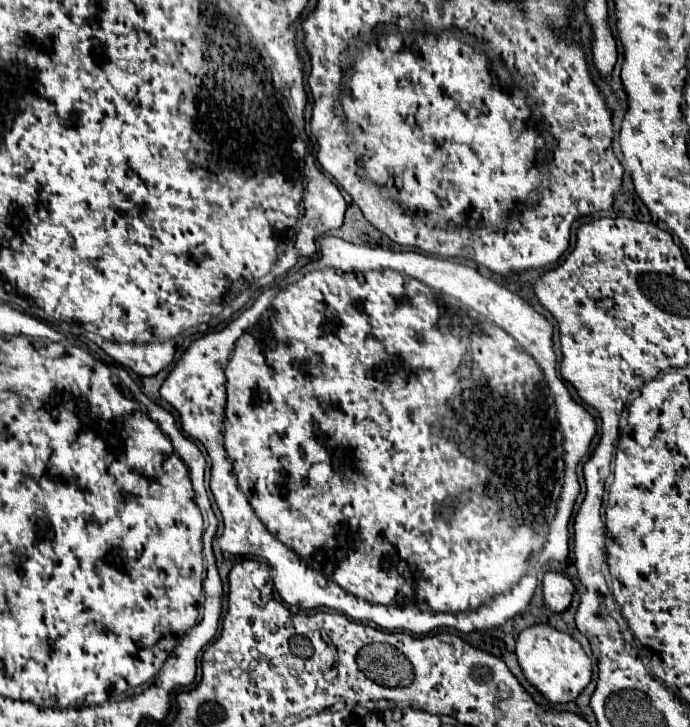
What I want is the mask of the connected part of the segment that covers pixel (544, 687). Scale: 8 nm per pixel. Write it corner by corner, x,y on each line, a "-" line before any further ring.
547,624
523,630
516,640
515,654
527,682
545,698
549,706
573,702
591,682
591,662
581,644
569,634
557,632

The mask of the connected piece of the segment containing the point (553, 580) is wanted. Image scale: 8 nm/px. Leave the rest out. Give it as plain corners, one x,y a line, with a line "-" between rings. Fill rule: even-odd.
547,572
543,578
543,604
547,610
559,614
565,612
571,604
575,586
573,582
559,572

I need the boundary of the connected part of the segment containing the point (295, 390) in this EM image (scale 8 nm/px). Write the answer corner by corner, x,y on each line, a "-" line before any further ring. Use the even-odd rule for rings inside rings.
325,236
325,238
321,238
319,240
319,250
321,250
321,256
317,258
317,260
313,260
313,262
309,262
309,268
313,270
313,272
307,272
305,276
303,276
303,270
301,272
297,272
295,276
289,276
289,278
285,278
285,284
289,284
289,286
285,286
283,290
279,290
277,292
277,296
275,296
275,290
269,290
269,292
263,292
257,300
255,300
255,304
251,306
251,308
247,308
247,310
243,310
233,322
229,322
221,332
211,332
211,334
205,334
205,336
201,336
199,340
195,340
195,342
191,342
191,346
185,350
185,354
177,360
177,364
173,366
173,370
169,372
169,376
165,378
165,382
163,382
163,386
161,386
161,398
163,400
167,400
177,412
179,412
179,418
181,418
181,428
183,428
183,432
185,434
189,434
191,438
195,438
195,440
199,440
203,446
205,446
205,450
207,450
207,454
209,454
209,458
211,458
211,492
213,492
213,496
215,496
215,502
217,502
217,508
221,510
221,516
223,516
223,534
217,538
217,544
219,544
219,548
223,550
223,552
229,552
229,554
233,554
233,556
247,556
247,554
251,554
251,556
261,556
261,558
265,558
267,562
269,562
269,566
271,566
271,578
273,578
273,582
275,582
275,590
279,592
279,596
281,596
281,600
287,604
287,606
293,606
293,608
299,608
299,610
317,610
317,608
331,608
331,610
337,610
337,612
341,612
341,614
345,614
345,616
349,616
351,620
355,620
355,622
373,622
375,626
379,626
379,628
383,628
383,630
403,630
403,632
413,632
413,634
429,634
431,630
435,630
435,628
453,628
453,630
459,630
459,632
463,632
463,634
471,634
471,632
483,632
483,630
491,630
491,628
497,628
497,626
501,626
501,624
505,624
509,618
515,618
519,612
523,612
525,610
525,606
529,604
529,600
531,600
531,596
533,596
533,592
537,587
537,578
535,576
523,576
525,572
527,572
527,566
529,566
529,558
531,558
531,554
535,554
535,552
539,552
541,550
541,546
543,546
543,542
545,542
545,536
547,536
547,542
545,542
545,546
543,546
543,550
541,550
541,554
539,554
539,566
545,566
545,564
549,564
549,562
563,562
565,558
567,558
567,554
569,554
569,522
567,522
567,514
569,514
569,520
571,520
571,512
573,512
573,504
575,504
575,500
577,500
577,496
579,496
579,482
577,482
577,474
575,474
575,468
577,468
577,464
581,462
581,458
583,456
587,456
587,452
589,452
589,444
591,444
591,440
593,440
593,436
595,436
595,422
593,422
593,418
591,418
591,414
583,408
583,406
579,406
577,402
573,402
573,398
571,398
571,394
569,394
569,390
567,390
567,386
565,386
565,382
560,379
560,376
557,375
556,369
556,354
553,352
553,342
551,342
551,324
541,316
541,314
537,314
523,298
519,298
515,292
509,292
507,288
503,288
503,286
499,286
497,282
493,282
493,280
489,280
489,278
485,278
485,276
481,276
475,268
469,268
469,266
465,266
465,264
459,264
459,262
449,262
449,260
441,260
441,258
433,258
433,256
423,256
423,254
417,254
417,252
391,252
391,250
383,250
383,248
367,248
367,246
357,246
357,244
351,244
351,242
345,242
345,240
341,240
341,238
333,238
333,236
-
433,290
439,290
439,292
443,292
443,294
447,294
447,296
453,296
453,298
457,298
457,300
461,300
465,306
469,306
469,308
473,308
473,310
477,310
479,314
483,314
483,316
479,316
477,312
473,312
471,310
471,316
469,314
465,314
463,316
463,320
443,320
443,318
447,318
445,314
451,314
451,312
447,312
445,310
445,302
441,302
439,300
439,296
437,296
437,292
433,292
-
265,312
265,316
259,320
259,324
255,324
255,326
251,326
249,330
247,330
247,326
249,326
249,322
253,322
253,320
257,320
261,314
-
549,390
551,395
555,400
555,408
557,408
557,420
555,420
555,416
553,416
553,406
551,406
551,400
547,398
549,396
-
259,394
267,394
269,396
269,402
261,402
259,400
-
561,444
563,444
563,448
565,448
565,478
563,478
563,448
561,448

